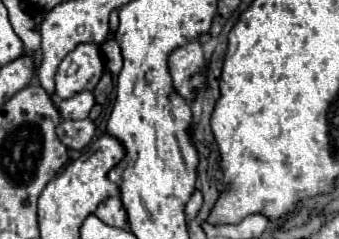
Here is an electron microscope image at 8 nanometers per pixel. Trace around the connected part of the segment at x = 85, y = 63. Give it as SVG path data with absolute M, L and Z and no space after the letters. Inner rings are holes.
M79 43L59 65L55 75L55 95L69 99L79 91L93 91L103 75L103 57L97 43Z

